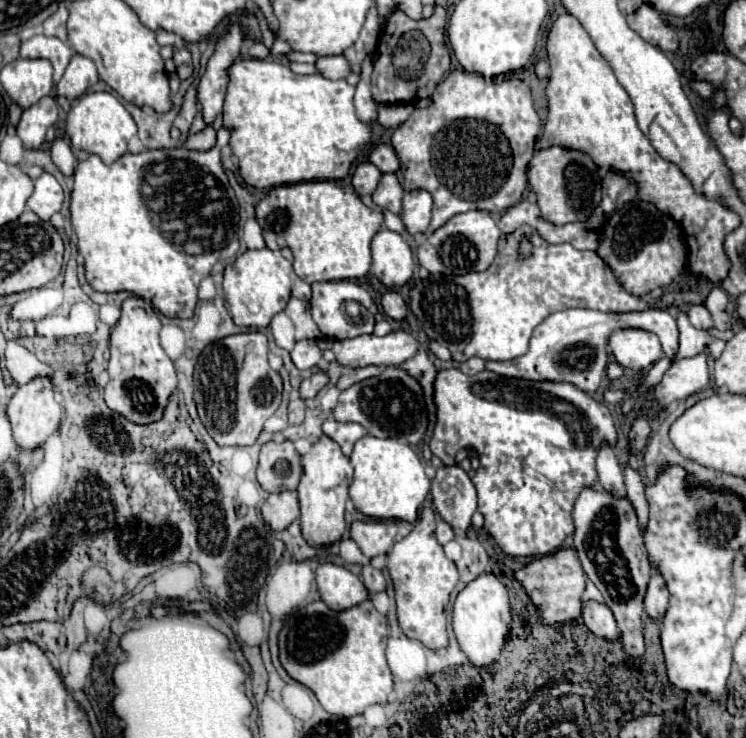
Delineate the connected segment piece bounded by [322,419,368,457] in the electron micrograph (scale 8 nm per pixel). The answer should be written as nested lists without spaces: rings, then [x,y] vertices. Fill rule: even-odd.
[[[326,419],[324,425],[322,425],[322,431],[324,431],[324,435],[332,437],[332,439],[340,445],[340,449],[342,449],[342,453],[344,453],[346,457],[350,457],[354,443],[368,433],[368,431],[366,431],[362,425],[358,425],[358,423],[338,423],[338,421],[334,421],[334,419]]]

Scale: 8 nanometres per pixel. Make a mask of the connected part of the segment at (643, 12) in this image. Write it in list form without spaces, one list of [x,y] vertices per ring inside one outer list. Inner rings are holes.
[[[642,5],[632,17],[628,17],[628,25],[648,43],[662,51],[676,51],[678,37],[676,33],[660,19],[660,13],[650,5]]]

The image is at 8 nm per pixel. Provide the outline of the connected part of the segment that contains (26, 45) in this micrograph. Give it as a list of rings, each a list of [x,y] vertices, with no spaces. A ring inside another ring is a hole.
[[[34,35],[20,45],[20,57],[24,59],[48,59],[54,67],[54,81],[58,81],[72,59],[72,49],[58,37]]]

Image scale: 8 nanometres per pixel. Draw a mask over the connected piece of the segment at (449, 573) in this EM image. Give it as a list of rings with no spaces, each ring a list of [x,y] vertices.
[[[424,513],[416,521],[414,529],[408,537],[402,537],[394,543],[392,551],[388,553],[388,573],[394,583],[396,591],[396,605],[398,605],[398,623],[410,639],[424,643],[428,649],[438,651],[448,645],[448,617],[446,605],[450,593],[458,583],[458,569],[456,565],[444,555],[442,545],[436,541],[436,519],[434,513]]]

